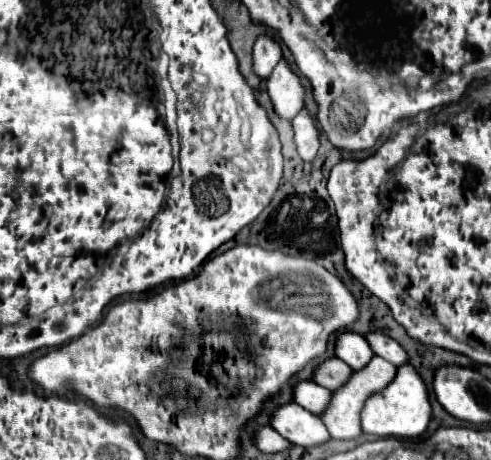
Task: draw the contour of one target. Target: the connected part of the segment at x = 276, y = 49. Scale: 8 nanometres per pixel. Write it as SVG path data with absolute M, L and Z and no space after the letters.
M259 35L253 47L253 69L259 77L267 79L271 75L271 69L281 59L281 47L279 43L269 35Z

